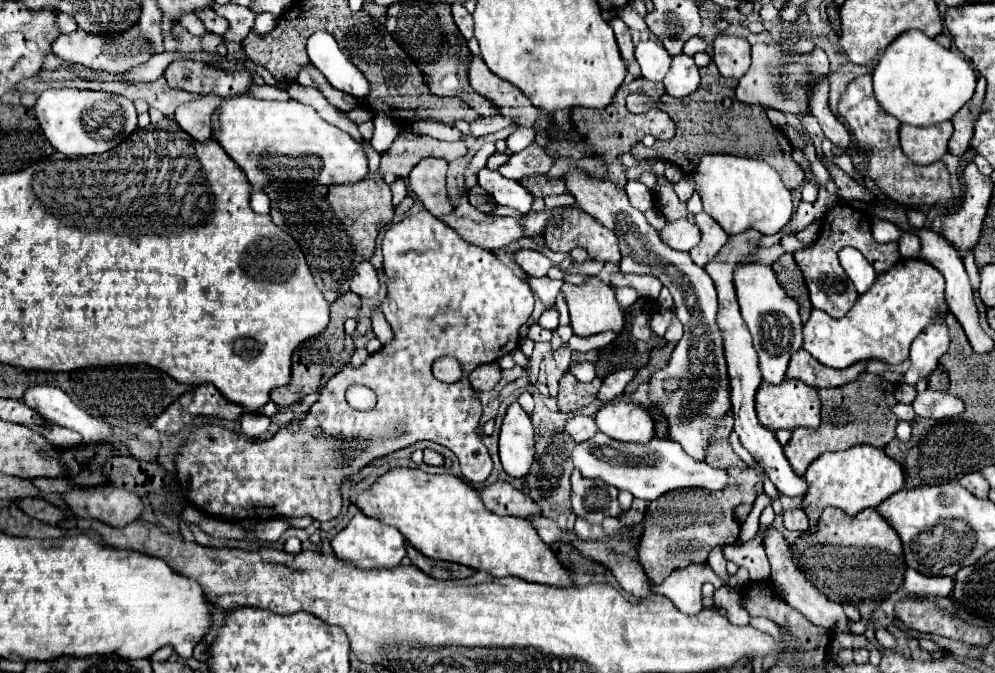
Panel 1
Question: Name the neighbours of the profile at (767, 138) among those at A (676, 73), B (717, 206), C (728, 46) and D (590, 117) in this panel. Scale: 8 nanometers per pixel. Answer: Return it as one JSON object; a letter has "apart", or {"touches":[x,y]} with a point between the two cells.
{"A":{"touches":[691,92]},"B":{"touches":[750,158]},"C":{"touches":[721,74]},"D":{"touches":[672,120]}}

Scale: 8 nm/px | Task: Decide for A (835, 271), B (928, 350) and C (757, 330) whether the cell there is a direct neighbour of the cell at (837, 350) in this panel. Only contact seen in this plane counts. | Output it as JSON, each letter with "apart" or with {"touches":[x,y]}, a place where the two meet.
{"A":{"touches":[838,317]},"B":{"touches":[919,334]},"C":{"touches":[802,335]}}

